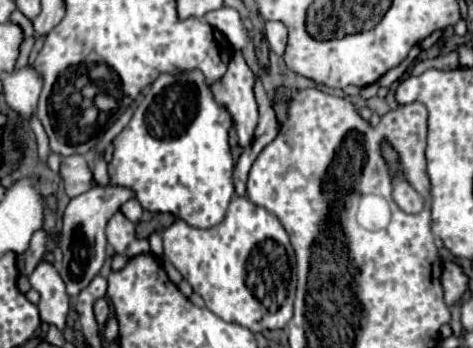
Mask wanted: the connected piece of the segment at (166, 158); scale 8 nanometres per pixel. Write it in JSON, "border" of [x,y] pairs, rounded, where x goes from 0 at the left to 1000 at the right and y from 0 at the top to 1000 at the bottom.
{"border":[[[391,204],[387,216],[378,221],[366,221],[366,216],[336,216],[328,239],[319,239],[307,261],[307,273],[298,279],[298,290],[290,296],[290,313],[277,336],[277,348],[268,353],[268,365],[243,394],[243,405],[235,411],[239,417],[239,457],[230,468],[230,509],[235,509],[235,526],[239,532],[260,532],[260,537],[277,537],[285,543],[290,555],[290,572],[294,583],[302,589],[302,601],[311,606],[353,606],[353,612],[366,612],[374,618],[378,629],[395,635],[400,647],[408,652],[421,652],[421,658],[442,658],[459,641],[471,635],[476,624],[476,606],[480,606],[480,589],[484,578],[493,572],[497,560],[497,543],[493,543],[493,451],[488,451],[488,422],[484,422],[484,371],[488,371],[488,330],[450,284],[450,267],[442,256],[442,244],[433,239],[433,221],[429,210],[421,204]]]}

